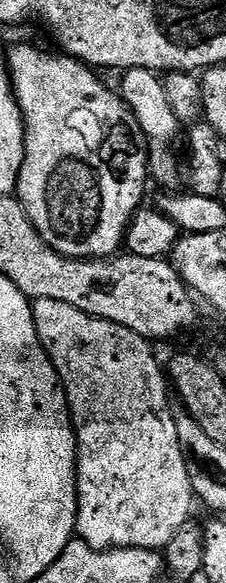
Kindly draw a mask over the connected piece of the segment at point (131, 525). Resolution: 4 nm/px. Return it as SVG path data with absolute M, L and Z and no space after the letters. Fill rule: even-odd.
M35 299L32 302L32 315L43 341L50 344L53 359L62 367L67 381L69 383L72 381L76 385L76 394L80 397L81 414L78 414L78 490L80 495L76 514L76 534L95 550L142 548L143 550L163 551L169 540L193 517L192 502L197 501L197 496L192 490L192 472L188 465L188 456L184 453L184 446L178 436L178 418L177 415L172 415L172 402L168 399L170 382L166 377L165 367L162 362L160 366L155 352L152 351L153 343L122 324L95 318L70 304L62 304L62 300Z

